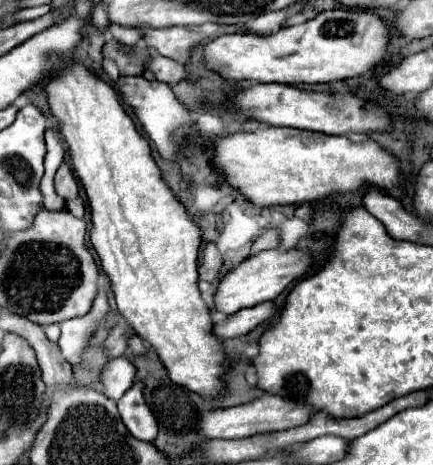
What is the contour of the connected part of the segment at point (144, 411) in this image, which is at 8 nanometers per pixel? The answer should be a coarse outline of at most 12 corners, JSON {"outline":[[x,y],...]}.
{"outline":[[143,385],[117,401],[121,419],[139,441],[155,441],[157,421],[143,399]]}

